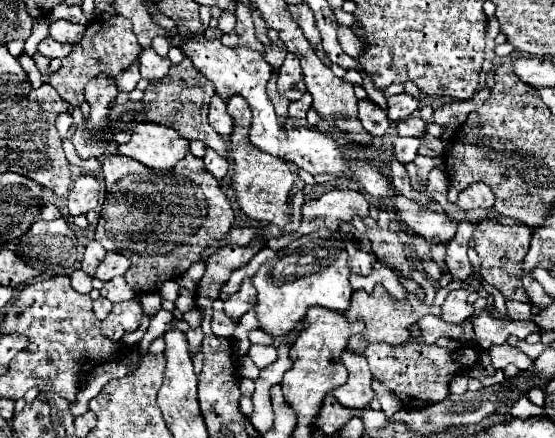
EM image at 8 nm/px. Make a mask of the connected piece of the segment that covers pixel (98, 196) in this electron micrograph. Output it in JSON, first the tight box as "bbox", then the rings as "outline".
{"bbox":[67,174,105,216],"outline":[[[83,174],[75,180],[69,198],[67,198],[67,206],[69,206],[69,214],[71,216],[79,216],[79,214],[87,214],[91,210],[99,210],[99,206],[103,204],[105,192],[99,184],[99,180],[93,174]]]}

